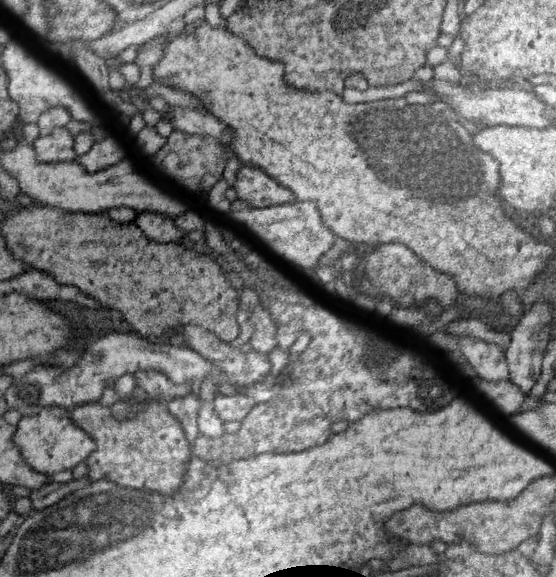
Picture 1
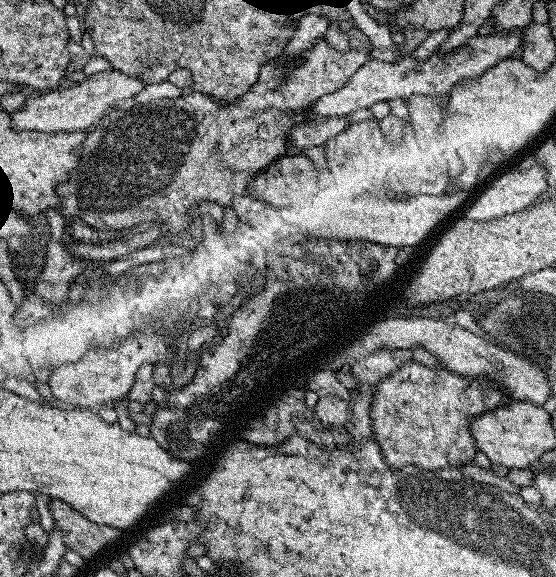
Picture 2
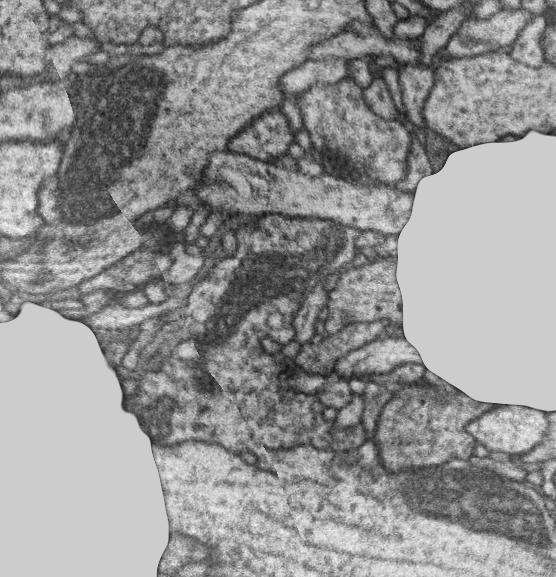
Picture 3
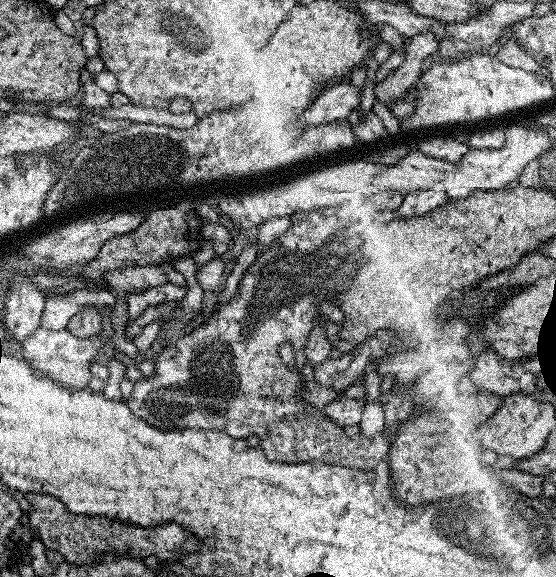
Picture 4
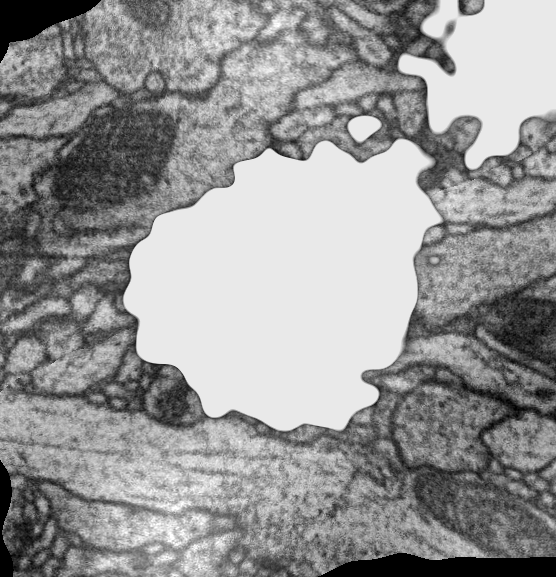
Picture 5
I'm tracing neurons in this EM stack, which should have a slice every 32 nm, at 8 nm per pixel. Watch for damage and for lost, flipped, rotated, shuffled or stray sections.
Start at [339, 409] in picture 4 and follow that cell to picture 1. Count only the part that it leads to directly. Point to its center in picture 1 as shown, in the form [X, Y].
[233, 407]

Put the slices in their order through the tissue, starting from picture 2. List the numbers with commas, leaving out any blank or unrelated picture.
2, 5, 3, 1, 4

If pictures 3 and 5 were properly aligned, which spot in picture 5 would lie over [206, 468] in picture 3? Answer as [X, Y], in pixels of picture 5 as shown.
[223, 440]

